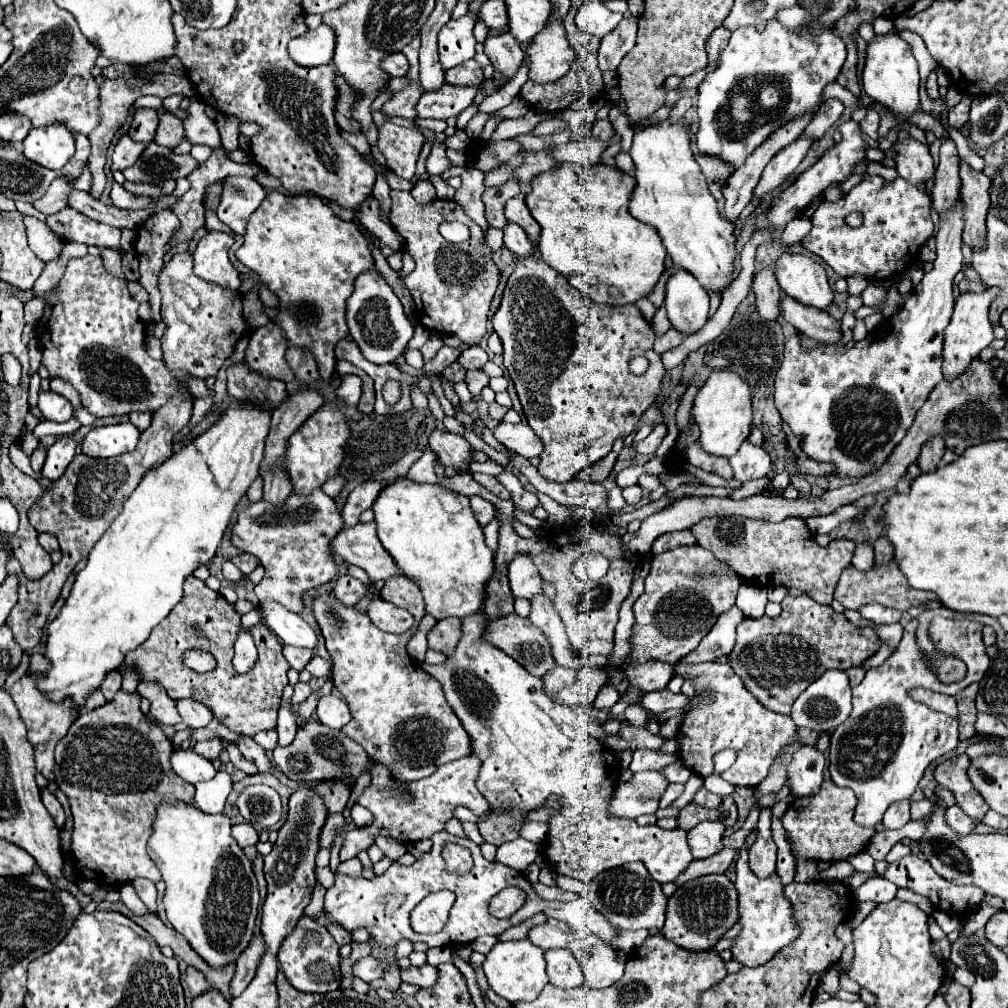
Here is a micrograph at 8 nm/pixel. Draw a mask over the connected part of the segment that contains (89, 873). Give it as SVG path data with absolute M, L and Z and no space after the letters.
M120 691L112 701L106 705L82 711L74 725L70 727L68 735L56 745L56 767L54 775L60 783L60 789L68 797L74 829L72 829L72 855L74 855L74 869L80 877L98 881L104 887L118 887L134 881L136 877L150 879L158 883L160 871L146 855L146 841L150 837L150 825L156 815L156 805L160 801L184 801L192 803L194 785L182 781L170 767L172 743L162 733L162 729L150 721L140 711L140 695L126 695Z

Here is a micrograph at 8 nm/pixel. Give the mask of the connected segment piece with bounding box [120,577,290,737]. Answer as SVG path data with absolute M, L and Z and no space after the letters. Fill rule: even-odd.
M190 577L184 583L184 597L180 599L180 603L174 607L174 611L170 611L166 621L154 627L150 639L146 639L142 647L126 655L124 663L120 665L120 673L136 669L140 681L158 681L172 699L196 699L200 703L206 703L212 709L214 717L234 733L254 737L258 731L272 731L276 729L280 697L284 687L288 685L290 665L282 655L280 641L266 625L258 623L252 627L252 635L258 645L260 659L250 675L236 675L232 667L238 625L236 617L240 615L234 611L234 605L230 605L220 593L208 589L204 581ZM192 627L202 627L202 635L194 633ZM188 649L200 649L210 653L216 659L216 669L208 673L198 673L186 667L184 653Z

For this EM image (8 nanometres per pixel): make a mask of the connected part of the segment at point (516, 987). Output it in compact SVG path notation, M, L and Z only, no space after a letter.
M528 939L522 941L506 941L506 943L496 943L490 953L486 955L486 961L482 965L486 977L488 977L488 985L492 991L496 991L498 995L502 995L504 999L508 999L510 1003L518 1003L518 1001L534 1001L540 991L544 989L544 985L548 983L548 975L546 975L546 961L544 961L544 951L536 945L532 945Z

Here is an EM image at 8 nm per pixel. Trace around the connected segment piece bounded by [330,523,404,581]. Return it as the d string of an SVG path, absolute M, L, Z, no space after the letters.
M358 523L352 529L340 531L332 539L330 547L334 557L340 557L348 565L362 567L368 573L370 581L386 581L390 577L404 575L382 547L376 535L376 523Z

